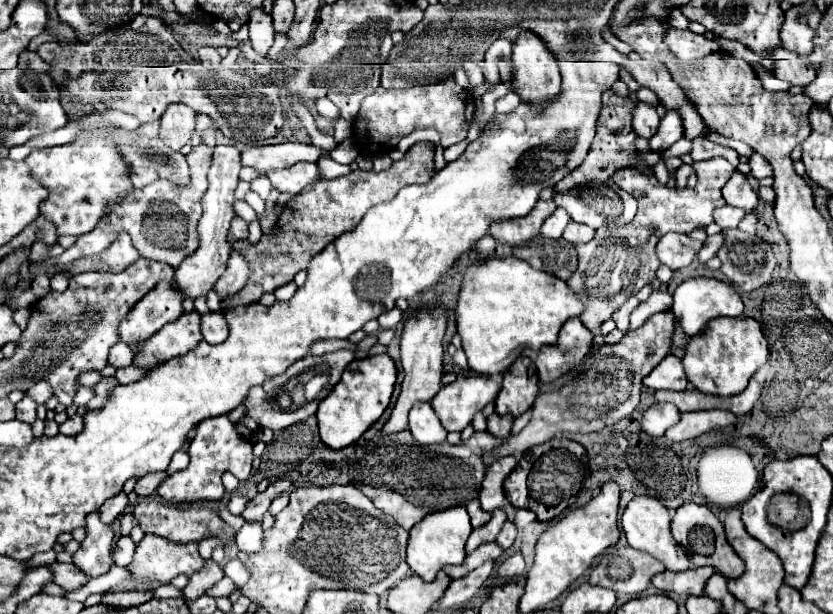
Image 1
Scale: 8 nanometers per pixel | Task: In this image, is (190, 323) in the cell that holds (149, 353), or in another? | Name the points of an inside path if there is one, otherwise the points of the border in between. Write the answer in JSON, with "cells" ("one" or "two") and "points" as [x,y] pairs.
{"cells":"one","points":[[168,331]]}

